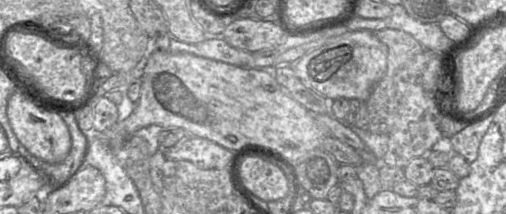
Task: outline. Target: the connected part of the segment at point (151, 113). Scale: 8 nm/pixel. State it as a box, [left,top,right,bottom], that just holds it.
[106,49,328,163]

